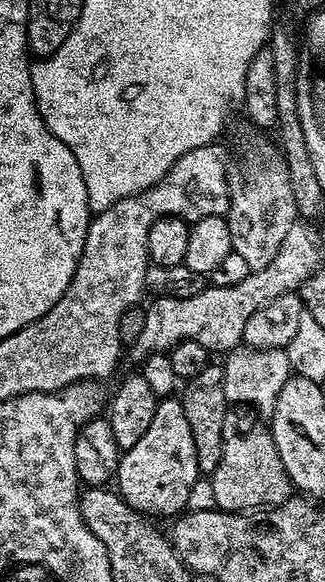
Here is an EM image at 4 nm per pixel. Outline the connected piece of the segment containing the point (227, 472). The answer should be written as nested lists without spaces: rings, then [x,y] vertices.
[[[265,424],[227,432],[222,458],[208,480],[215,506],[224,513],[257,511],[284,503],[292,496],[290,476],[280,463],[280,451],[276,451],[274,436]]]

